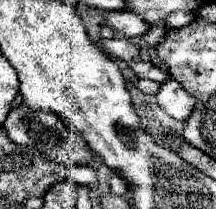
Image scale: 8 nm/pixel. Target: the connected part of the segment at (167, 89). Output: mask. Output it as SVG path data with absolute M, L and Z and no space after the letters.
M168 79L160 83L160 89L156 93L156 103L170 117L178 121L186 121L194 109L194 97L190 97L190 93L182 85L178 85L176 79Z

